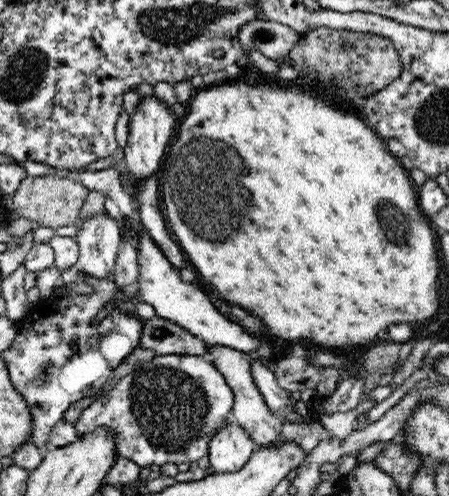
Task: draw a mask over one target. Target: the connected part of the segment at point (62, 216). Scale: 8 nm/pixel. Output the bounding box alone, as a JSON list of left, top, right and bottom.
[13,175,88,230]

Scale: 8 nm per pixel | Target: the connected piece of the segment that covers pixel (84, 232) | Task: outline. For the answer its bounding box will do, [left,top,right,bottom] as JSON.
[62,211,123,283]

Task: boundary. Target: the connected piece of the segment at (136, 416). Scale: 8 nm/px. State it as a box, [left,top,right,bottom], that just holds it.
[75,354,234,467]

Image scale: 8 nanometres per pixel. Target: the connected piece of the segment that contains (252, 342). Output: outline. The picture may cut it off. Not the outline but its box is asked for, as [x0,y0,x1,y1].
[135,231,263,356]

